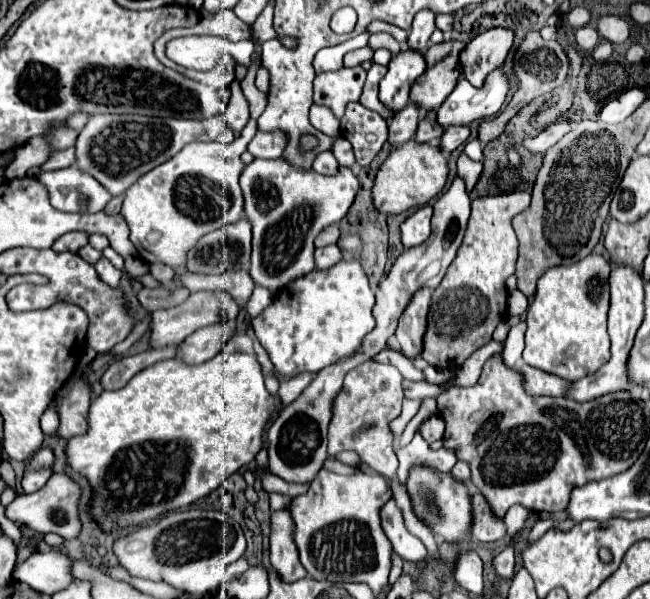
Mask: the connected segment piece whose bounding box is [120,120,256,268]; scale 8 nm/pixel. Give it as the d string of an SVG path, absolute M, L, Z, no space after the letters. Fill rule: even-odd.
M250 120L242 134L232 144L220 144L219 136L212 142L190 142L180 150L176 156L172 156L168 162L156 166L148 174L144 174L132 188L126 190L126 198L122 204L120 214L130 226L130 240L140 252L140 258L144 262L162 262L172 268L178 268L184 264L186 252L208 232L214 232L218 228L224 228L226 224L236 222L242 216L242 190L238 184L238 178L244 170L244 164L240 160L240 154L246 152L246 146L256 134L256 120Z

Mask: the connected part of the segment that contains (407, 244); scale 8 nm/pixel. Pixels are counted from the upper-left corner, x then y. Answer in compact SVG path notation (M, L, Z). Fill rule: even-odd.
M426 204L404 220L404 224L402 224L402 244L404 244L404 248L412 248L412 246L424 244L428 240L430 218L432 218L432 206Z

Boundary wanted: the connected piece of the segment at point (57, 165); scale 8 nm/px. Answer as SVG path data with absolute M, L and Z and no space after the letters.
M68 148L68 150L56 150L52 152L50 160L42 166L42 170L60 170L60 168L68 168L76 162L76 150Z

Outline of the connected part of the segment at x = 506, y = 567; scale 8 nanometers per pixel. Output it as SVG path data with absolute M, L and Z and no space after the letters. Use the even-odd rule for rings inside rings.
M512 546L504 548L500 554L494 556L492 564L494 564L494 570L498 576L510 580L514 576L514 548Z

